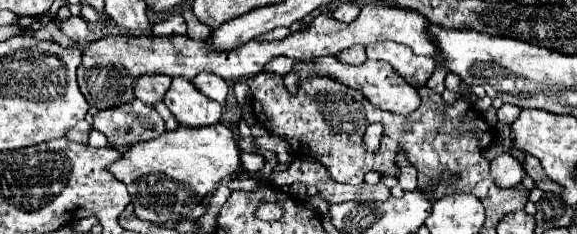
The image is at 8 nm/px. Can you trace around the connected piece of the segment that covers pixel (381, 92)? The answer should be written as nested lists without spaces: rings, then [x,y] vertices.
[[[314,58],[314,60],[300,60],[294,66],[294,72],[290,72],[288,76],[284,76],[286,88],[290,92],[298,90],[298,82],[306,80],[310,74],[320,74],[320,76],[330,76],[354,90],[362,90],[362,94],[370,100],[370,104],[374,104],[380,110],[388,110],[394,114],[404,114],[408,116],[410,112],[414,112],[420,104],[420,96],[418,90],[412,88],[406,80],[402,80],[398,76],[398,72],[394,72],[394,68],[390,68],[390,64],[386,62],[378,62],[378,64],[360,64],[360,66],[348,66],[348,64],[340,64],[336,58]]]

